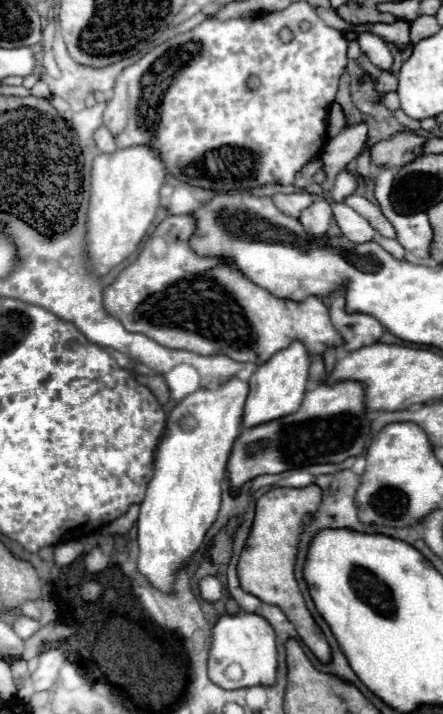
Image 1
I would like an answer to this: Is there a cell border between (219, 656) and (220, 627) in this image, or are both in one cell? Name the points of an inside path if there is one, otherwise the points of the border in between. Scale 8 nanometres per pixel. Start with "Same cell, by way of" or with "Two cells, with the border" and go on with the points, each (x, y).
Same cell, by way of (220, 642)

